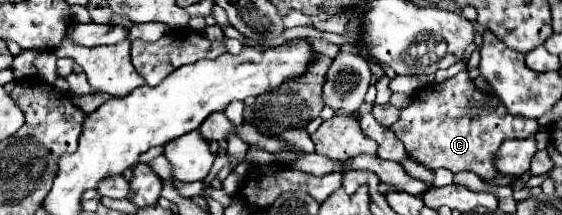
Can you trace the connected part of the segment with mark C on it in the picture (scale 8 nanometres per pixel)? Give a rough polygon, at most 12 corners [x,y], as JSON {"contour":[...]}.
{"contour":[[467,70],[417,92],[391,130],[425,168],[493,178],[511,116]]}

